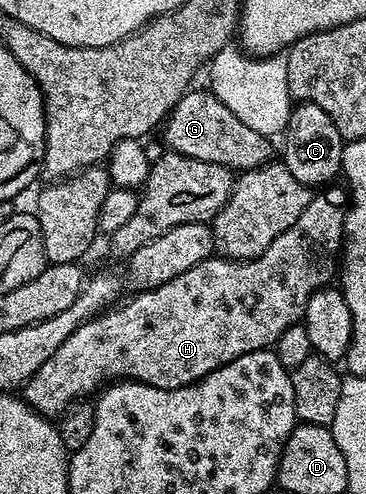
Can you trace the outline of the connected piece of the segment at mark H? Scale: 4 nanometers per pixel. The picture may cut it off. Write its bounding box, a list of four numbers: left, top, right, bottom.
[20,196,345,419]

